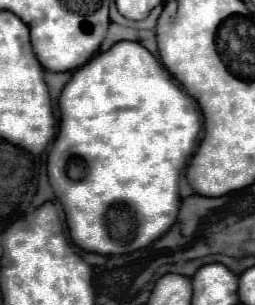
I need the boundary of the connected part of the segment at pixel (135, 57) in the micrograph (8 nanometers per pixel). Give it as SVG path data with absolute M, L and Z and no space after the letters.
M121 41L79 67L59 97L61 127L51 147L47 173L61 201L73 243L99 255L125 255L147 247L177 219L181 205L179 175L195 149L201 131L201 113L195 99L173 83L169 71L135 41Z

